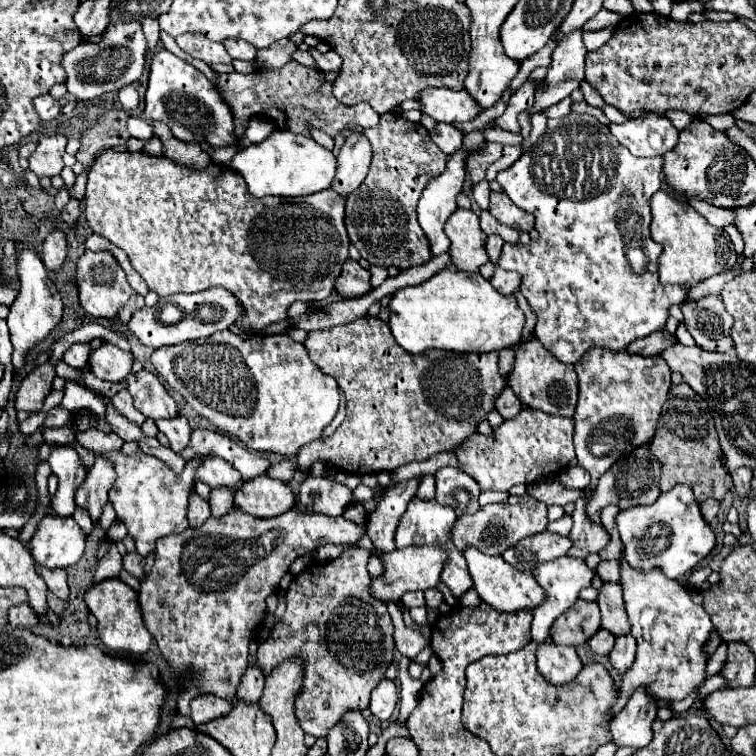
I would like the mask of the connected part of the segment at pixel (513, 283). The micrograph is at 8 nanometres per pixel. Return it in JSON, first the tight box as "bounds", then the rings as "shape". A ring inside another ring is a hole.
{"bounds":[490,268,522,296],"shape":[[[496,268],[494,270],[494,276],[490,278],[490,284],[504,296],[510,296],[510,294],[516,294],[518,288],[520,288],[520,280],[522,276],[518,276],[518,272],[506,272],[502,268]]]}

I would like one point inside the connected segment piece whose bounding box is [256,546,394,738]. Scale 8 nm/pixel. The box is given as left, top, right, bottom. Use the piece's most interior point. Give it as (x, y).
(343, 634)

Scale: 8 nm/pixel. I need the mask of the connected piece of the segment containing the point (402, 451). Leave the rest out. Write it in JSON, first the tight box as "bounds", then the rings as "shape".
{"bounds":[298,316,506,476],"shape":[[[362,316],[346,326],[312,332],[304,346],[308,348],[312,362],[324,374],[336,378],[348,400],[346,418],[338,430],[326,440],[310,442],[298,451],[298,470],[304,474],[310,474],[316,460],[358,476],[382,470],[396,472],[404,464],[424,462],[436,452],[454,450],[454,444],[460,444],[466,436],[470,436],[470,432],[476,432],[476,424],[484,420],[490,410],[494,410],[494,396],[498,396],[498,392],[506,386],[506,380],[498,372],[498,352],[458,354],[442,350],[410,356],[410,352],[402,352],[402,348],[398,348],[386,322],[368,316]]]}

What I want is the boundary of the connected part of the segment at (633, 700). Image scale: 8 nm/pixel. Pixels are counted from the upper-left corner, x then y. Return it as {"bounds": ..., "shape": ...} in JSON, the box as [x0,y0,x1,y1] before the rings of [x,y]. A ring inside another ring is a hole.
{"bounds":[612,688,656,748],"shape":[[[636,688],[622,712],[612,720],[612,736],[618,746],[644,748],[652,740],[652,722],[656,718],[656,698],[646,688]]]}

